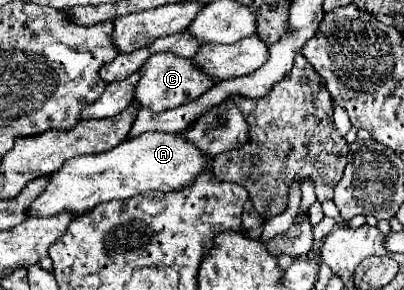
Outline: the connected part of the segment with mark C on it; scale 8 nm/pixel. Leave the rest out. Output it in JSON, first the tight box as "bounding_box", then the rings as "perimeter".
{"bounding_box":[134,53,216,113],"perimeter":[[[156,53],[148,57],[146,63],[140,67],[138,75],[140,75],[140,81],[134,91],[134,103],[148,107],[152,113],[162,113],[166,109],[186,105],[188,101],[198,99],[216,83],[210,77],[204,77],[204,73],[200,73],[190,59],[172,57],[172,53]]]}

